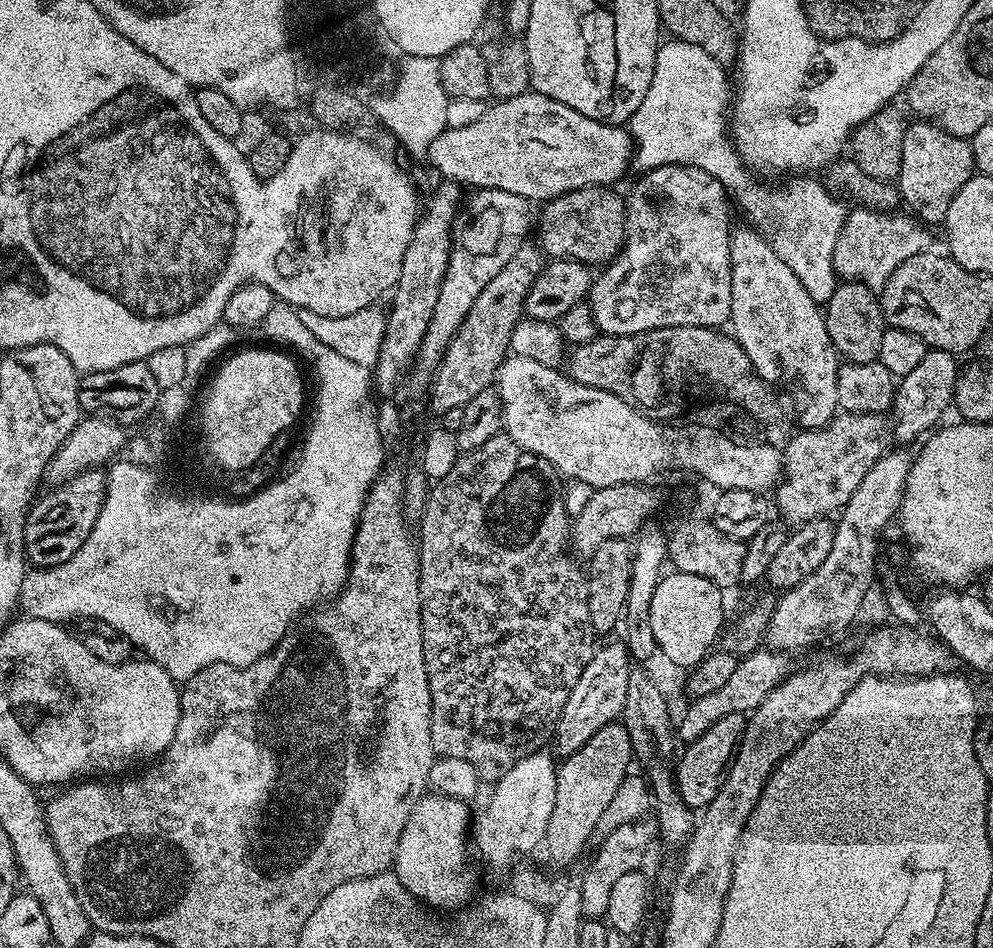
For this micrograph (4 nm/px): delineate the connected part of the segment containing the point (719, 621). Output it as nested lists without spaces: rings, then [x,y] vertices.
[[[671,571],[665,573],[656,584],[654,597],[651,599],[650,614],[648,615],[648,629],[653,634],[657,651],[670,663],[688,670],[703,660],[717,643],[723,631],[724,620],[724,592],[708,578],[685,572]]]

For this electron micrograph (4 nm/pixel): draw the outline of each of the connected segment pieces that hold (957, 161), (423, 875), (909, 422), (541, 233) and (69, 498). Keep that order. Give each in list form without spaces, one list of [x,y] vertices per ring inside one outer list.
[[[912,122],[902,138],[902,170],[898,177],[898,196],[925,225],[943,225],[946,210],[954,202],[954,194],[966,186],[974,174],[972,145],[965,137],[950,134],[931,122]]]
[[[425,794],[412,808],[398,838],[394,861],[396,877],[410,895],[425,906],[440,908],[436,910],[459,910],[473,899],[472,884],[464,873],[464,855],[470,852],[468,807],[465,801],[453,796]]]
[[[929,349],[926,357],[918,362],[917,368],[899,379],[890,410],[891,415],[894,414],[890,422],[890,432],[897,443],[910,444],[910,441],[918,437],[921,439],[940,422],[938,420],[947,408],[951,407],[955,399],[956,380],[960,373],[956,360],[957,357],[953,353]]]
[[[612,186],[583,188],[547,201],[541,207],[544,208],[541,212],[539,209],[538,223],[534,228],[534,236],[537,236],[535,239],[538,241],[541,253],[554,260],[577,260],[589,266],[603,266],[613,260],[624,246],[624,210],[626,207],[625,197],[619,196],[616,191],[617,189]]]
[[[103,471],[83,472],[76,476],[76,482],[68,480],[65,484],[57,484],[48,490],[52,492],[46,493],[44,497],[41,495],[33,503],[24,523],[24,552],[33,569],[53,568],[78,554],[78,546],[90,538],[94,522],[98,522],[107,485]]]

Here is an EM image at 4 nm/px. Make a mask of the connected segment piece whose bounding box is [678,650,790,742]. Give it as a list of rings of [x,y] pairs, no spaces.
[[[761,650],[737,659],[734,674],[722,687],[713,690],[711,694],[695,697],[691,701],[692,705],[681,714],[680,724],[678,720],[679,739],[681,736],[684,742],[696,740],[702,734],[706,734],[706,730],[710,730],[710,726],[714,726],[718,718],[726,718],[726,714],[755,712],[756,707],[766,698],[766,694],[770,694],[770,690],[774,690],[774,686],[781,684],[788,676],[788,660],[789,657],[779,650]]]

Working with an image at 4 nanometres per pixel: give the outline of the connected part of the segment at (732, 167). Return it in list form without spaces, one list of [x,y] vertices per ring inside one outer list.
[[[668,38],[657,47],[654,62],[654,78],[650,78],[650,90],[646,90],[646,98],[642,98],[642,106],[632,112],[626,127],[632,133],[634,145],[634,164],[641,173],[649,172],[658,166],[681,164],[694,166],[706,174],[710,174],[727,190],[729,197],[744,207],[750,224],[772,244],[775,254],[790,266],[791,273],[802,282],[803,289],[810,294],[819,306],[827,304],[830,294],[834,294],[838,277],[834,270],[834,246],[838,243],[838,234],[842,234],[842,226],[846,222],[849,209],[844,208],[845,201],[828,191],[816,178],[796,178],[784,192],[784,204],[772,204],[772,196],[755,180],[753,169],[744,163],[736,153],[736,146],[730,135],[730,76],[725,65],[720,64],[702,46],[694,46],[690,42],[682,42]]]

